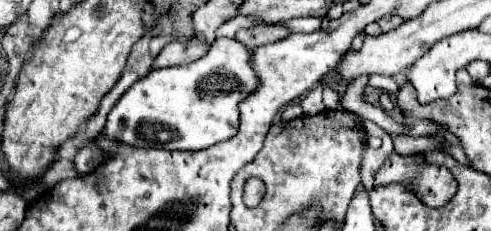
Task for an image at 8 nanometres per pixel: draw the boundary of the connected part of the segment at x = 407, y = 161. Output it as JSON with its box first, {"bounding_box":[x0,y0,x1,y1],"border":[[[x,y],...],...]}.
{"bounding_box":[374,153,450,207],"border":[[[392,153],[384,165],[376,171],[374,185],[388,185],[388,183],[400,183],[404,187],[410,187],[410,191],[422,199],[428,207],[444,207],[450,197],[444,197],[444,193],[428,193],[428,167],[424,163],[424,155],[408,155],[402,157],[398,153]]]}

